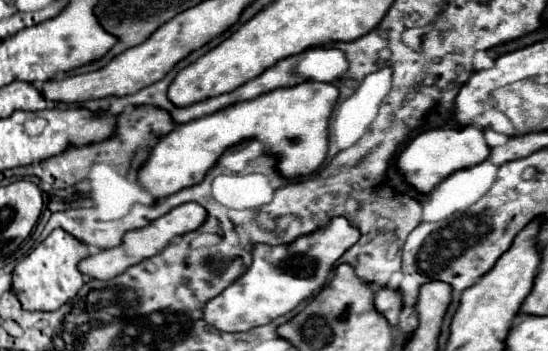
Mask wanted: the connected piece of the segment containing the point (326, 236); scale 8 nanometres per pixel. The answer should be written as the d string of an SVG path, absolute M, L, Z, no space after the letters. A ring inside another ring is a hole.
M336 216L326 226L298 236L292 244L256 244L252 248L250 268L222 294L204 304L204 320L222 332L246 332L292 312L300 302L316 294L328 282L336 262L360 240L360 236L360 230L348 218Z

